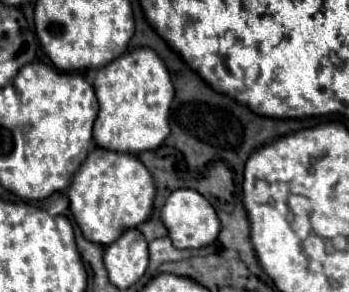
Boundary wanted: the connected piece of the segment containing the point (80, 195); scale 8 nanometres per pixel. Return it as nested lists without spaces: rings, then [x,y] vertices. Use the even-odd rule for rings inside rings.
[[[96,147],[76,171],[67,197],[70,211],[84,237],[98,245],[110,245],[122,231],[138,227],[150,217],[154,193],[154,179],[136,155]]]

